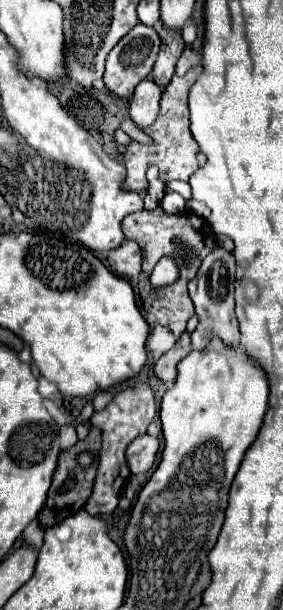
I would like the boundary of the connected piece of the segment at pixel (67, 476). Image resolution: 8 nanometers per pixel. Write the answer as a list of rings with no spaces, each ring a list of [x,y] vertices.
[[[90,427],[90,435],[88,435],[86,439],[78,441],[74,447],[64,449],[64,451],[60,453],[58,469],[56,469],[56,473],[54,473],[52,487],[50,487],[50,491],[48,491],[48,501],[46,501],[44,509],[42,509],[40,515],[38,515],[38,521],[40,521],[44,527],[54,527],[54,525],[58,525],[60,521],[64,521],[66,517],[78,513],[78,511],[86,505],[88,497],[92,495],[92,487],[94,487],[94,479],[96,479],[96,469],[98,469],[98,465],[96,465],[96,461],[94,461],[90,469],[82,471],[82,469],[76,465],[76,453],[88,451],[88,449],[92,449],[92,451],[98,453],[98,451],[100,451],[100,445],[102,445],[102,431],[100,431],[98,427]]]

